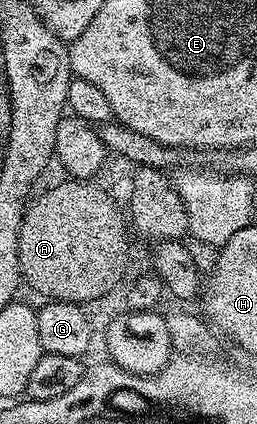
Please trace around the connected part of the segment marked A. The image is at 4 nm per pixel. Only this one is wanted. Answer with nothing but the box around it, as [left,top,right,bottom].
[18,179,130,305]

